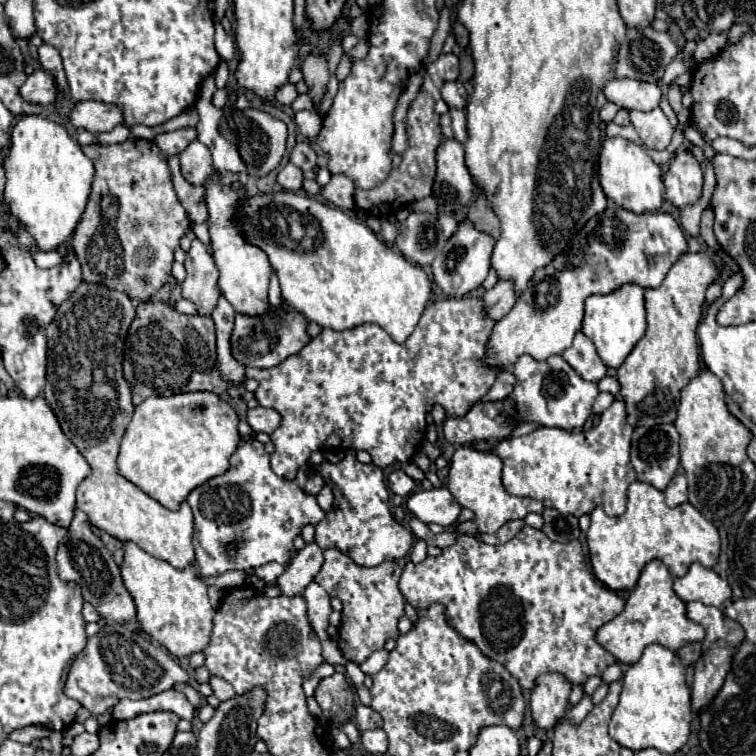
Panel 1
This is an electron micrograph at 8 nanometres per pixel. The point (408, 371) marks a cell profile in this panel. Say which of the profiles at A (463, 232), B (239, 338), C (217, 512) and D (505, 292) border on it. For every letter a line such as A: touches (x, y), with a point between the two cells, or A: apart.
A: touches (459, 297)
B: touches (282, 361)
C: touches (276, 473)
D: touches (485, 311)

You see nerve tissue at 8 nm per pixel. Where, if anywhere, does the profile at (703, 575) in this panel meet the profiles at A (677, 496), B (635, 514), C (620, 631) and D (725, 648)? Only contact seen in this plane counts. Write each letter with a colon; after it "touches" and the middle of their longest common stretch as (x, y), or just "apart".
A: apart
B: touches (690, 565)
C: touches (675, 592)
D: touches (704, 603)

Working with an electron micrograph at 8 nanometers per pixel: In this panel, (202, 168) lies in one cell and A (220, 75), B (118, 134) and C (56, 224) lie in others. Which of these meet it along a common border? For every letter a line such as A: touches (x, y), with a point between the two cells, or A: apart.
A: apart
B: apart
C: apart

